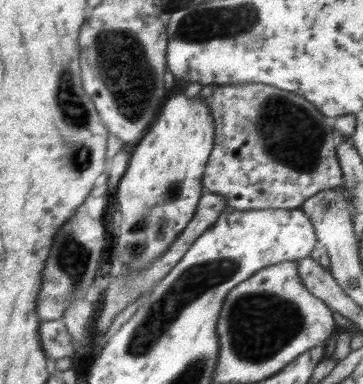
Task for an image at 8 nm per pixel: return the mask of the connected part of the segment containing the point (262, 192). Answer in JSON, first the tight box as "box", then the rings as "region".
{"box":[202,84,343,214],"region":[[[264,84],[248,85],[226,85],[219,87],[210,96],[209,106],[211,107],[210,115],[214,117],[214,141],[213,148],[210,152],[204,175],[202,176],[202,186],[205,193],[212,193],[224,196],[227,206],[223,209],[224,214],[233,211],[242,211],[243,209],[296,209],[300,208],[302,202],[310,199],[316,193],[326,189],[343,188],[343,173],[337,158],[336,148],[342,137],[340,133],[329,126],[329,120],[324,118],[310,102],[296,93],[285,91],[284,89],[274,88]]]}

